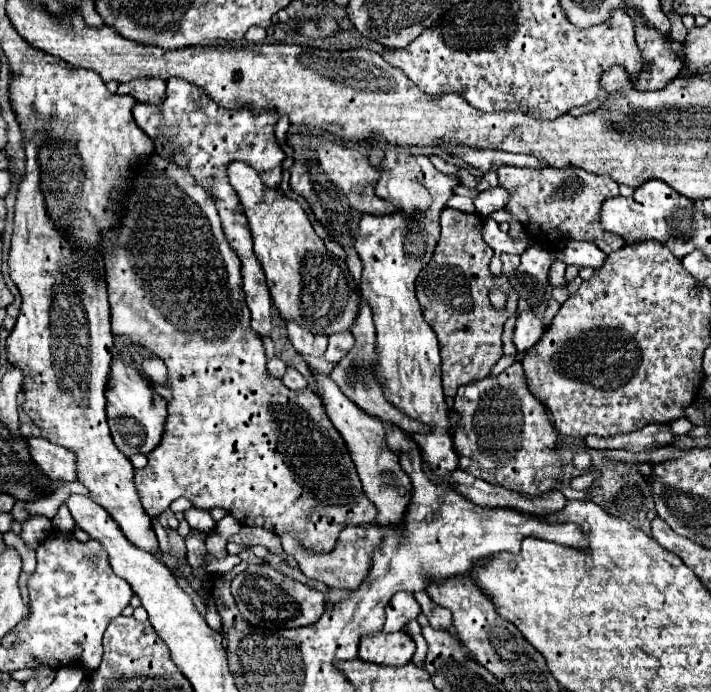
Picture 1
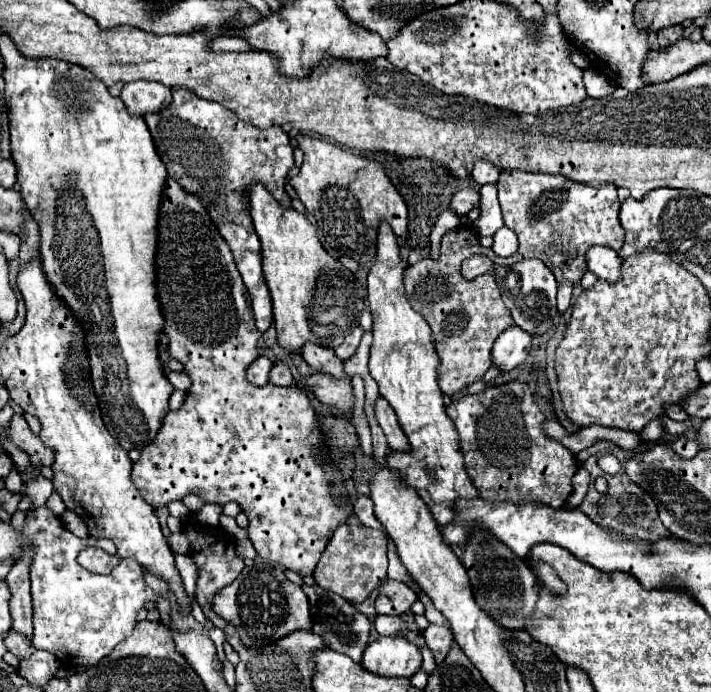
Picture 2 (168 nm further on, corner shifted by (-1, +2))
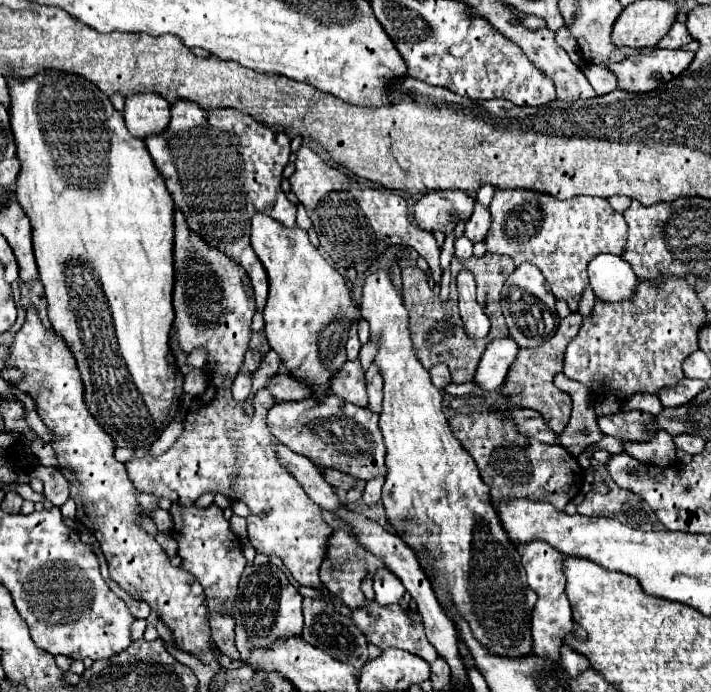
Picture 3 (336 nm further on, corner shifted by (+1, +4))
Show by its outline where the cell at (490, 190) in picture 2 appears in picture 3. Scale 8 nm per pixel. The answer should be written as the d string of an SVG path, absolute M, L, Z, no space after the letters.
M475 204L475 212L473 216L467 220L465 224L465 236L471 240L471 242L481 242L485 240L487 236L487 230L489 230L489 220L491 220L491 214L485 206L481 204Z

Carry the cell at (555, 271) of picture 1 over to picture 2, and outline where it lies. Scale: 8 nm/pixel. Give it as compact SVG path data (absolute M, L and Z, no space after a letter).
M559 282L559 290L557 290L557 310L563 314L569 304L571 304L571 290L573 290L573 284L571 282Z

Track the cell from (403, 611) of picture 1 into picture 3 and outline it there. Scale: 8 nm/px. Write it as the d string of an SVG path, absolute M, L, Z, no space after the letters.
M381 566L373 576L373 588L375 588L375 600L379 604L395 604L403 598L405 586L393 572L389 572L385 566Z

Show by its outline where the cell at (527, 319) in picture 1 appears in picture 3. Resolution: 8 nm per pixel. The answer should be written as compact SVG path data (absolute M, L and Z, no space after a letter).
M511 338L505 340L493 340L493 344L489 344L489 348L485 350L485 354L481 356L477 370L475 370L475 386L491 392L497 390L507 376L507 370L511 366L511 362L517 356L517 342Z

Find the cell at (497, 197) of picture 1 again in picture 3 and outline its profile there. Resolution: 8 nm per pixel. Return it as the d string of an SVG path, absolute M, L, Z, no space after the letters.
M437 190L427 192L413 206L413 216L419 228L427 232L443 232L445 236L455 230L457 222L467 220L473 214L475 200L461 190Z

